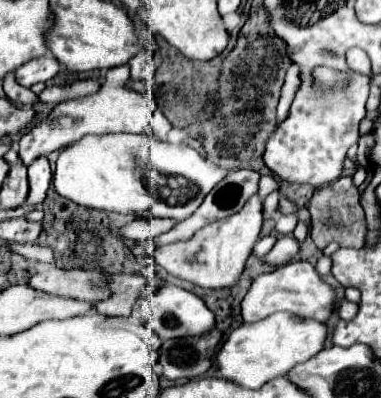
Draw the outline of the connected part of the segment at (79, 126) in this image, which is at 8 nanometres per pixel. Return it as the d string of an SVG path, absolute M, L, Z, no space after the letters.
M129 65L117 66L107 72L107 80L101 90L93 96L67 100L51 108L43 122L37 122L31 130L27 130L19 140L19 158L25 166L29 166L37 156L47 156L67 144L77 142L85 134L109 134L109 132L145 132L149 126L151 114L157 108L155 98L147 98L147 94L135 90L121 90L121 82L129 78Z

